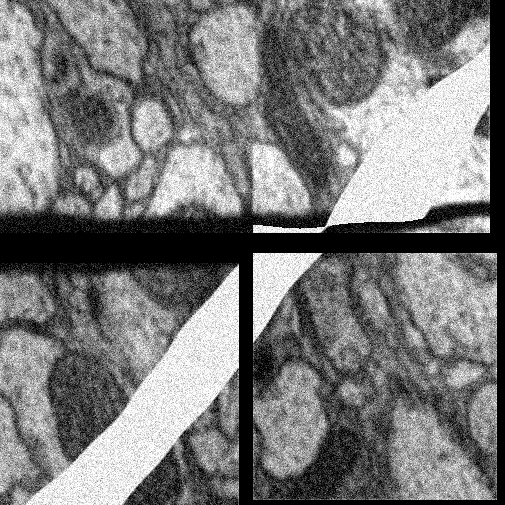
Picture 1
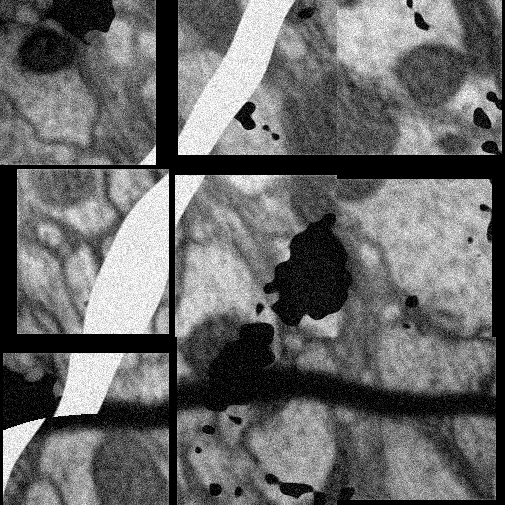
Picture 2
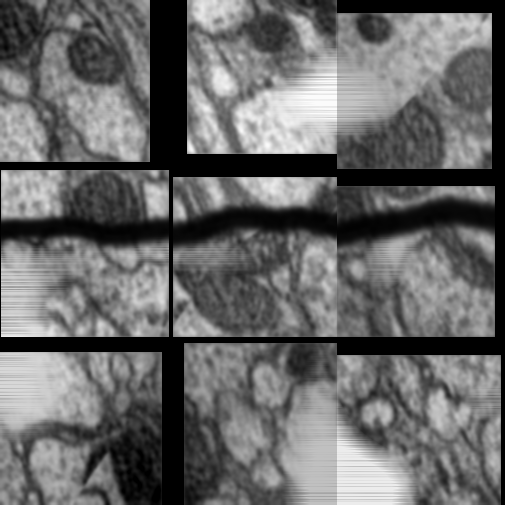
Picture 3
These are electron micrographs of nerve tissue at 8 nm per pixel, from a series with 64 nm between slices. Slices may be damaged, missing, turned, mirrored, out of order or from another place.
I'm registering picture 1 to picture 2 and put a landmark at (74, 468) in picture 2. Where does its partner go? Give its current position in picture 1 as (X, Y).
(28, 382)

